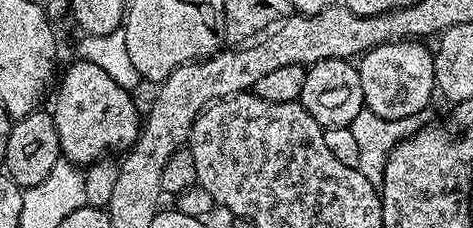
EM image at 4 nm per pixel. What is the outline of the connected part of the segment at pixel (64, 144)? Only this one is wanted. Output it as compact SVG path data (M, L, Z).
M82 58L76 61L68 66L59 84L53 115L62 155L76 166L88 166L113 154L109 152L130 149L141 131L141 112L131 101L132 93L105 74L101 66Z

